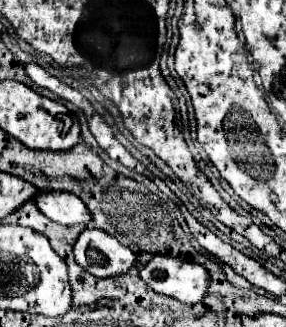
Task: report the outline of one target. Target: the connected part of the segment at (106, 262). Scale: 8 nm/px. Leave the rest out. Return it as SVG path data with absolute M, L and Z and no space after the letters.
M84 229L74 243L74 257L98 279L120 277L138 267L138 255L102 229Z

